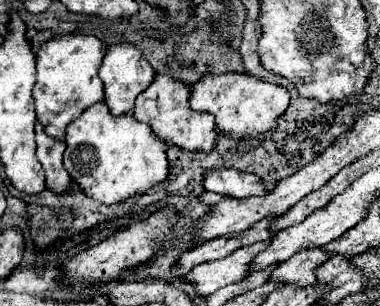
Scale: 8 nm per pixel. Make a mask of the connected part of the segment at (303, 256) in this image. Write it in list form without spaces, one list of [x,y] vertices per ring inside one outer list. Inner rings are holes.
[[[304,249],[290,257],[288,261],[280,263],[268,281],[276,281],[280,285],[296,285],[296,287],[308,287],[316,281],[314,269],[322,265],[326,255],[320,249]]]

